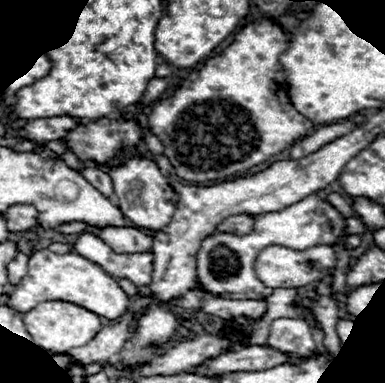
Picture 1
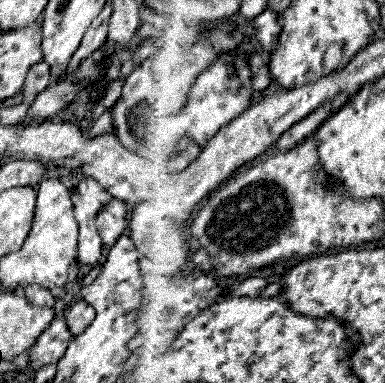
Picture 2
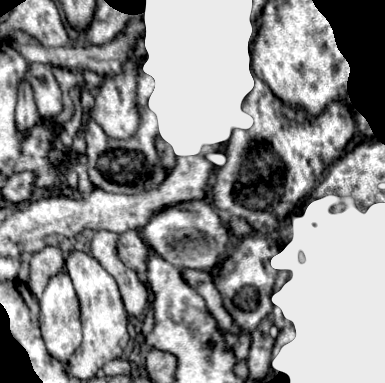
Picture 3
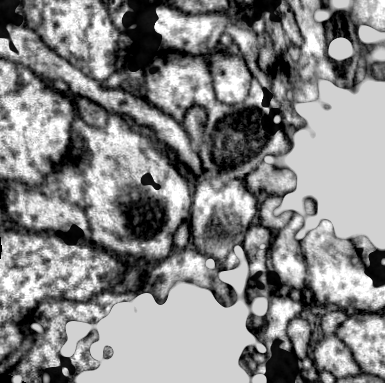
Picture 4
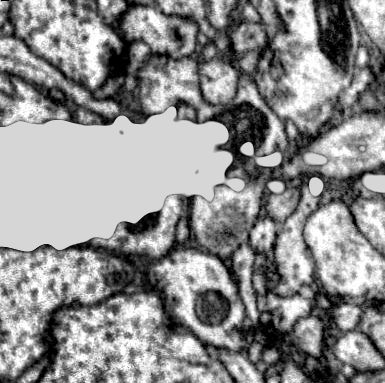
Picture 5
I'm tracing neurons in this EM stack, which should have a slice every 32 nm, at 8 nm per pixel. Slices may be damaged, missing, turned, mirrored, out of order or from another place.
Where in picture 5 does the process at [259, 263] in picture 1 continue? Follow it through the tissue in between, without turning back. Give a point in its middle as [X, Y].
[219, 81]

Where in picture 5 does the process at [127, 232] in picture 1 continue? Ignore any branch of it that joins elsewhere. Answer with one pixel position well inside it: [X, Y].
[282, 202]

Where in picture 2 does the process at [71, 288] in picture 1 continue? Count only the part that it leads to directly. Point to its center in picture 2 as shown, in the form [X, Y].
[44, 260]

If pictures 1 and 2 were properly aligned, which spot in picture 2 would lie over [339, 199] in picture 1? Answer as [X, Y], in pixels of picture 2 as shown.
[263, 73]

